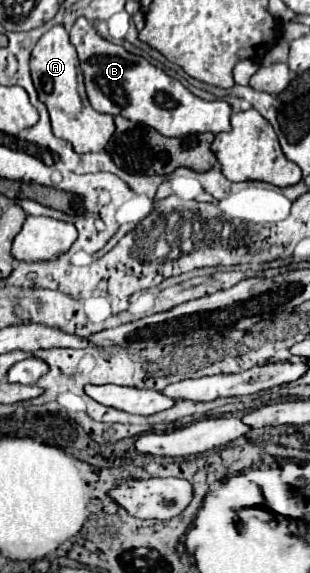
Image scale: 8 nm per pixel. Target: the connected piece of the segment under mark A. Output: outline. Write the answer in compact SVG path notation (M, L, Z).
M54 25L40 37L30 57L30 73L38 99L48 107L52 133L68 141L76 153L102 151L114 133L114 117L102 115L92 109L84 91L76 49L62 25Z

